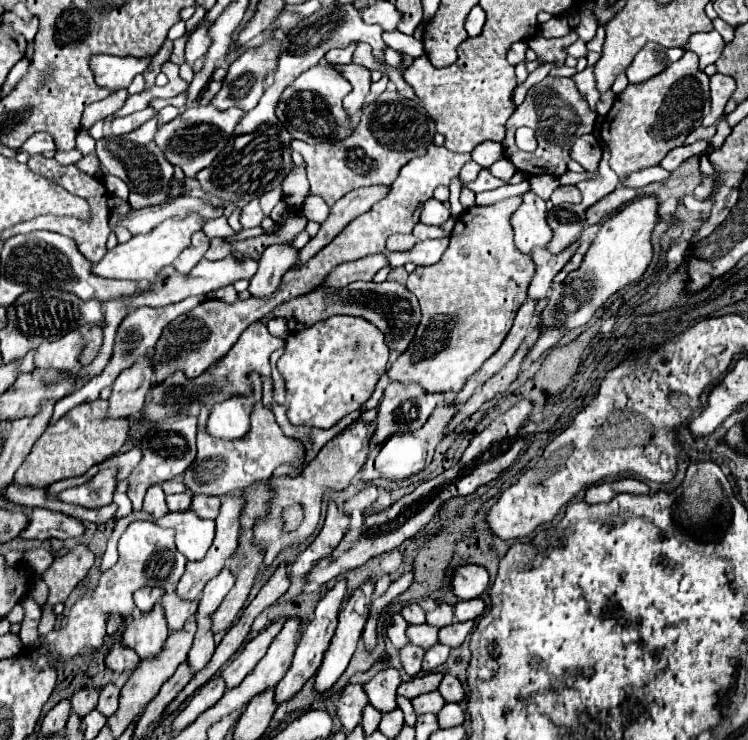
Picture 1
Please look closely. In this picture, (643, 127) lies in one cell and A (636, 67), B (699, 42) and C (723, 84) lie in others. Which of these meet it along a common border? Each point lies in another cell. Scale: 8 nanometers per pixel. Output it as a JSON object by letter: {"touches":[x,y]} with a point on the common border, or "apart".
{"A":{"touches":[659,72]},"B":{"touches":[698,58]},"C":{"touches":[709,99]}}

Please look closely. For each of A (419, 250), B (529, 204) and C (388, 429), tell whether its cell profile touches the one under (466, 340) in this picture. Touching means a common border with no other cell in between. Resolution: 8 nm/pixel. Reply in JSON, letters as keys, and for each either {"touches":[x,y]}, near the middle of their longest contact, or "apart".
{"A":{"touches":[439,258]},"B":{"touches":[513,231]},"C":{"touches":[417,386]}}

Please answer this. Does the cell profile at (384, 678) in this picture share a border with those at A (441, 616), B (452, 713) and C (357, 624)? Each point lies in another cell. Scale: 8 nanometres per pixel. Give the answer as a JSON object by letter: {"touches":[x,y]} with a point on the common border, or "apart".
{"A":"apart","B":"apart","C":"apart"}

